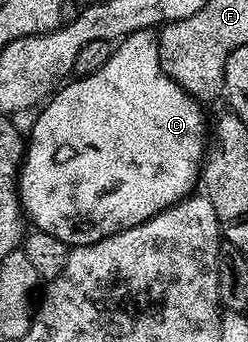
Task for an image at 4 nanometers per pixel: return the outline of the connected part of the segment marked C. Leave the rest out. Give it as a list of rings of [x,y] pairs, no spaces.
[[[154,31],[135,32],[131,36],[123,37],[114,45],[109,62],[105,62],[105,66],[101,66],[101,70],[64,83],[38,109],[38,112],[40,111],[39,117],[36,118],[35,125],[31,128],[31,136],[29,132],[29,139],[25,144],[25,159],[19,174],[19,199],[24,213],[28,217],[33,216],[34,227],[38,231],[53,234],[69,246],[78,246],[101,242],[113,234],[129,230],[149,218],[161,214],[166,208],[175,207],[179,201],[186,200],[196,191],[195,179],[198,181],[201,176],[201,165],[205,155],[203,108],[204,105],[200,101],[190,96],[173,78],[169,78],[169,74],[165,74],[165,70],[159,61],[159,41]]]

